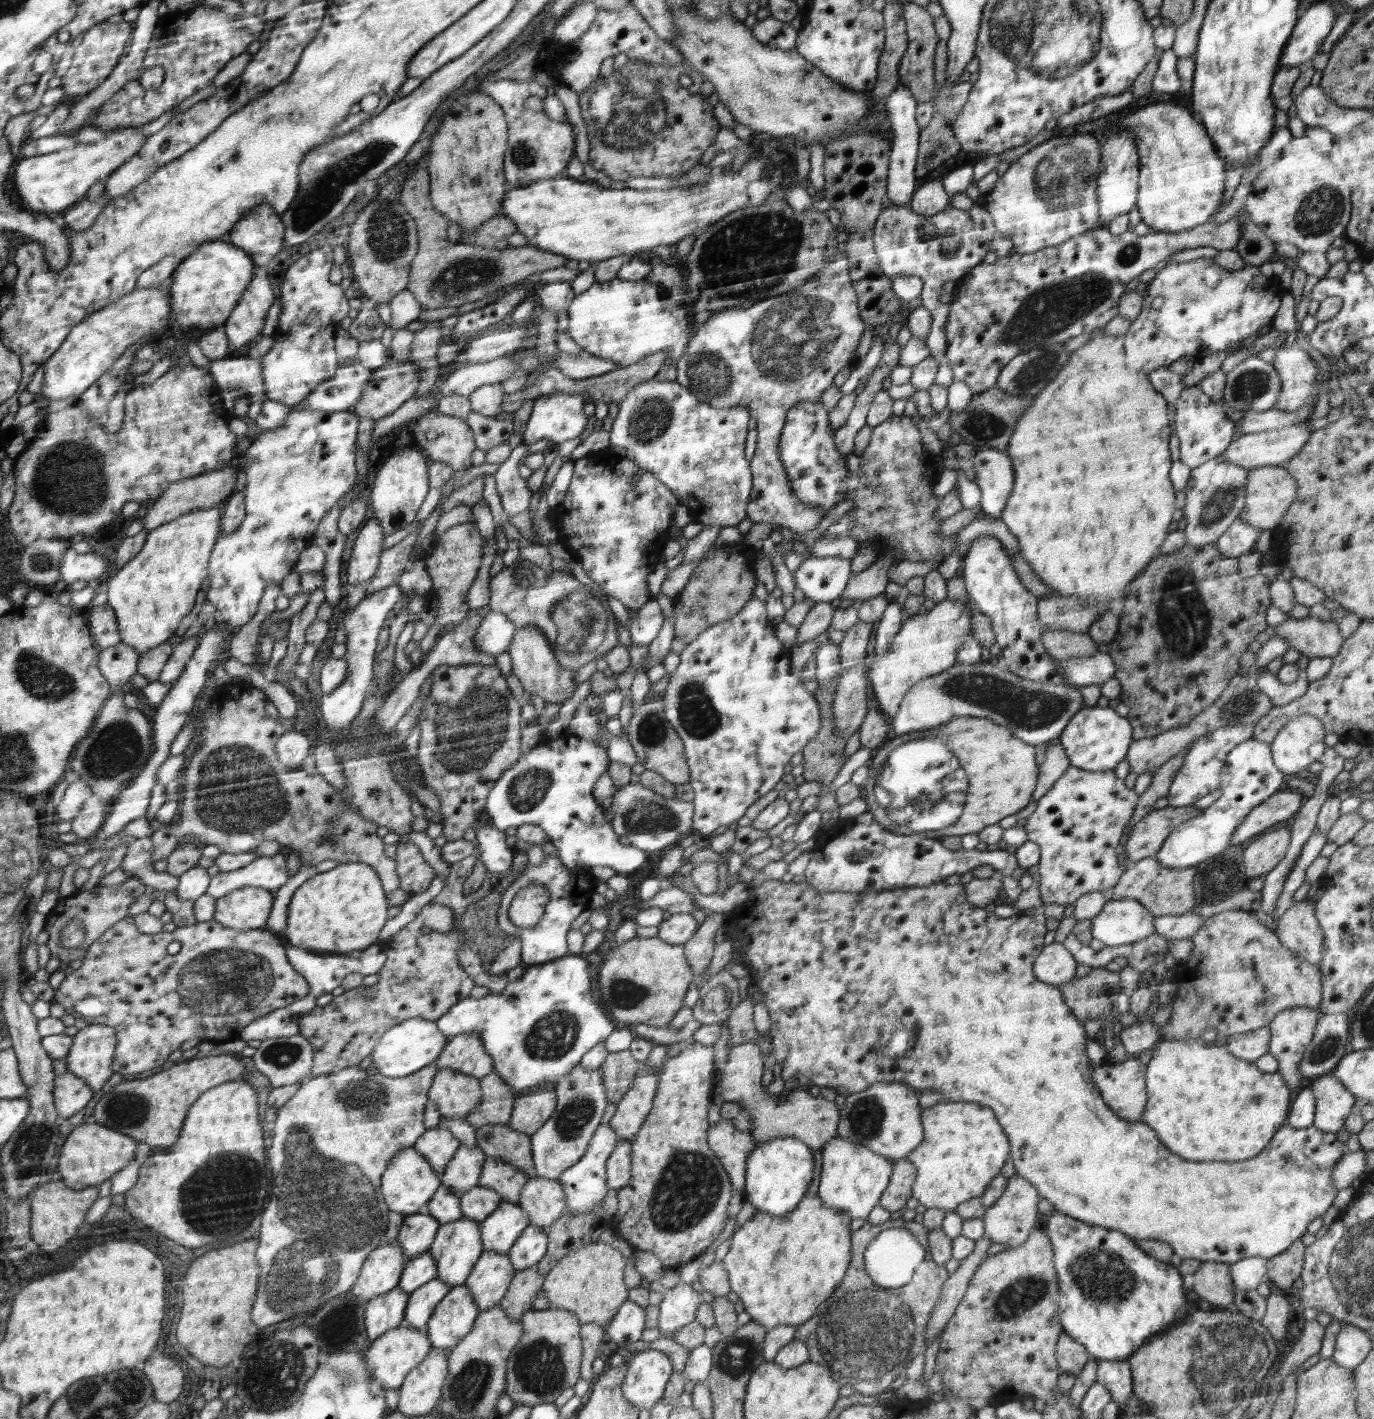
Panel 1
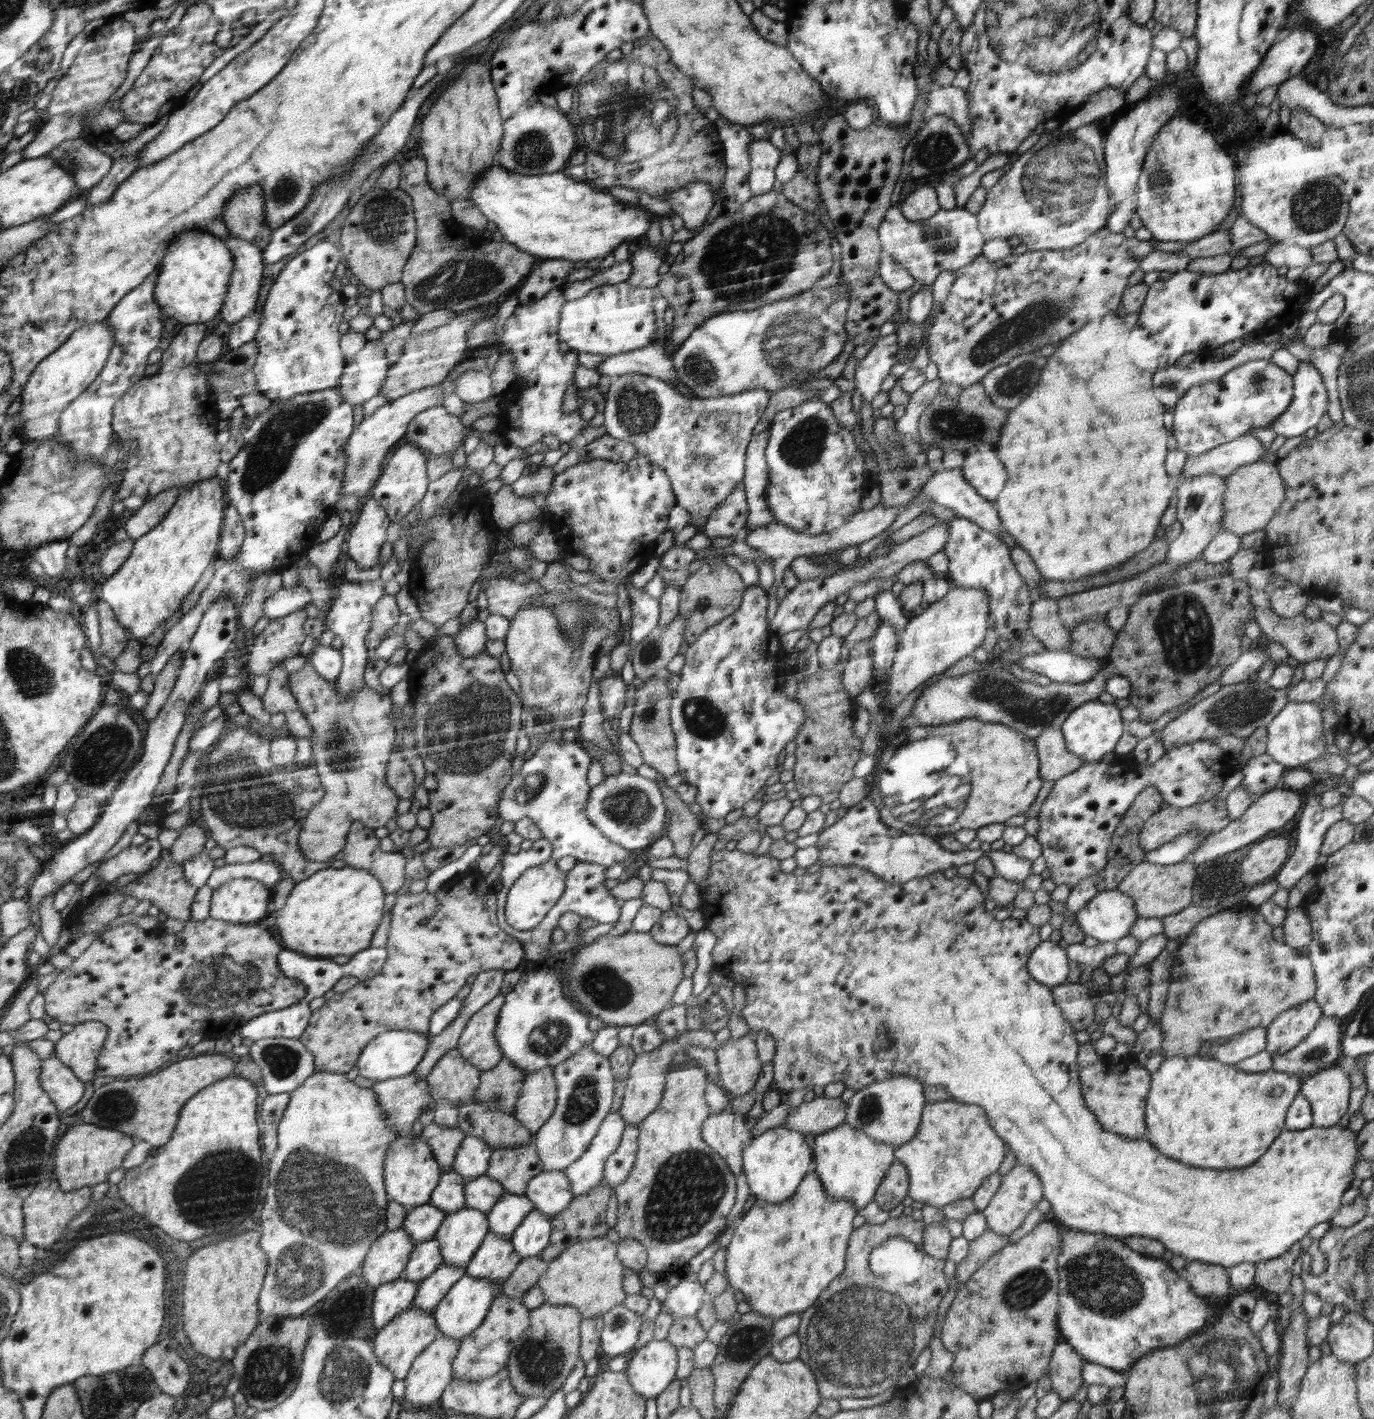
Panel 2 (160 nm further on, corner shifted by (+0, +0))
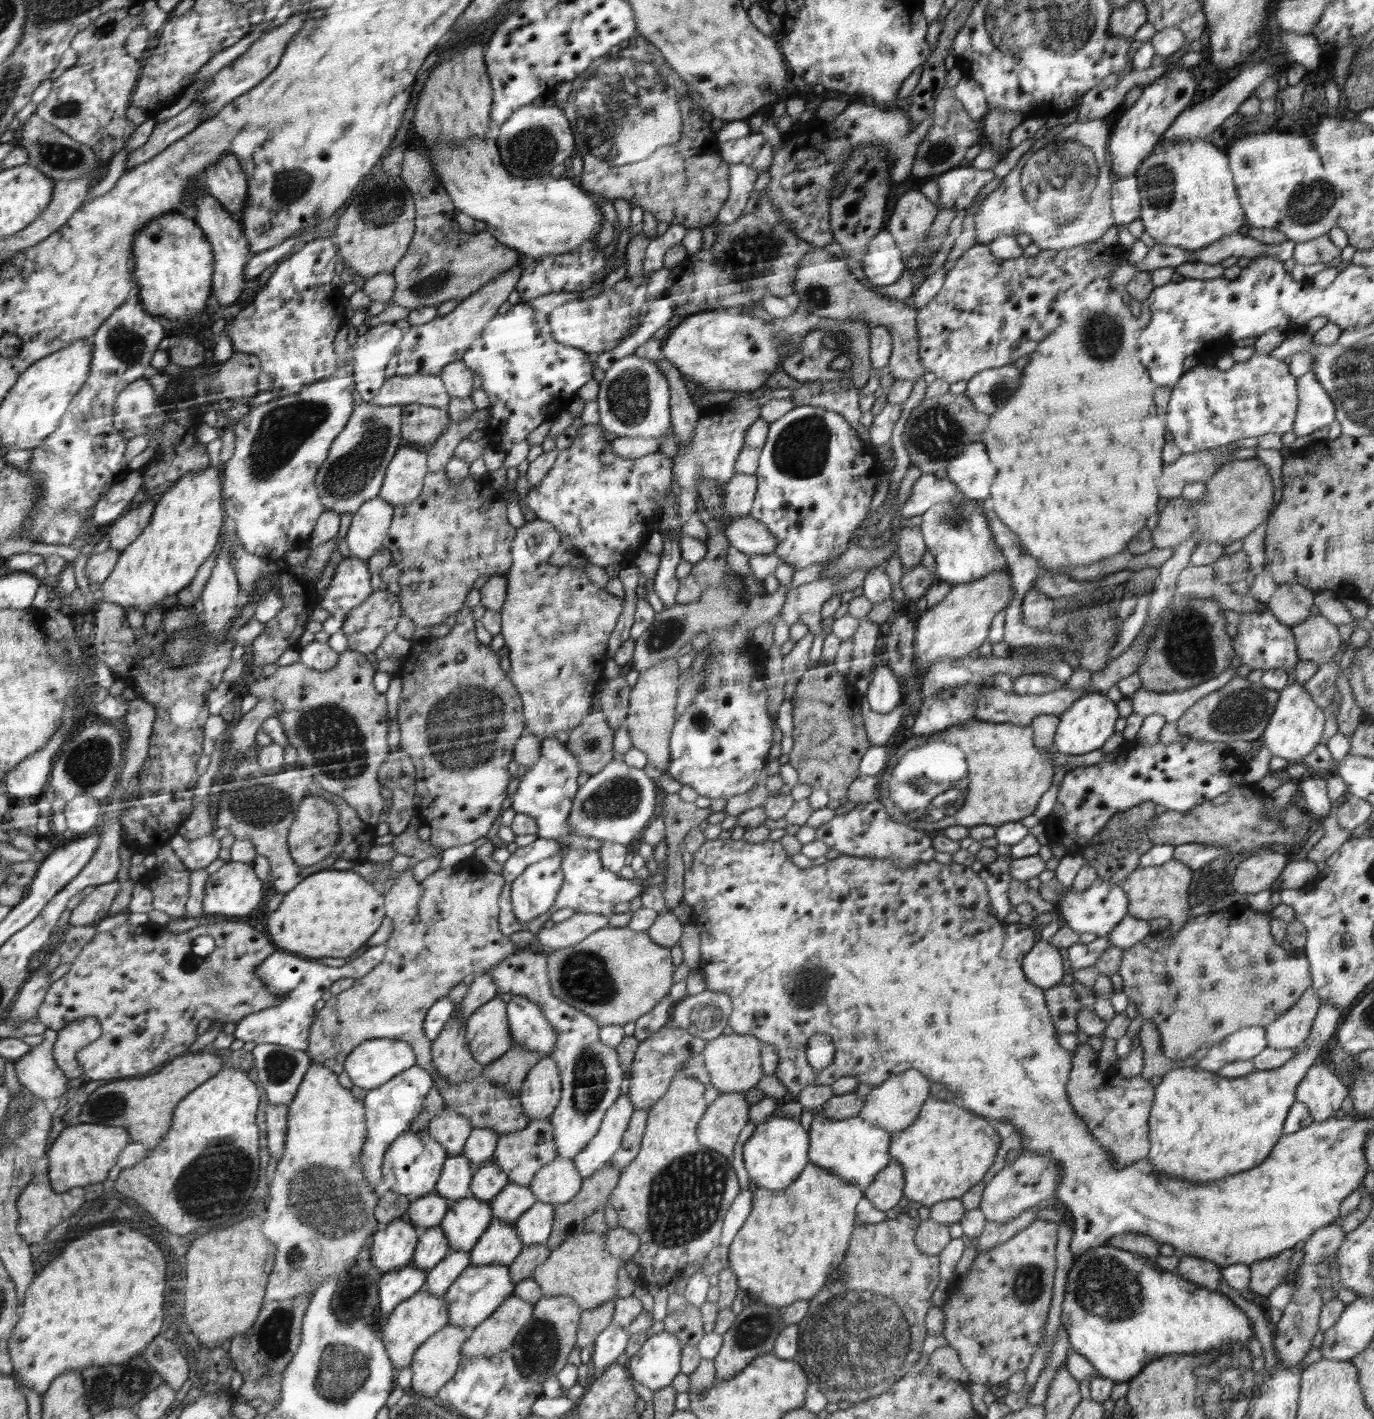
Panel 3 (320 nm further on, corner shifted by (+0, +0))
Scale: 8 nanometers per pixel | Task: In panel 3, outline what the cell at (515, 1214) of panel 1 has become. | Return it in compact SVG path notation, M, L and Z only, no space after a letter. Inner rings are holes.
M512 1183L512 1186L508 1186L508 1190L504 1190L504 1194L500 1194L500 1198L496 1198L496 1202L490 1202L490 1205L494 1219L502 1219L514 1225L518 1217L536 1201L537 1198L529 1186Z

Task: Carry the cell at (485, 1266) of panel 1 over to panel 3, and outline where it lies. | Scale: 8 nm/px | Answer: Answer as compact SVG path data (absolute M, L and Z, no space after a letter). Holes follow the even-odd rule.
M494 1219L475 1248L468 1253L472 1266L510 1266L523 1249L524 1242L521 1241L516 1226L502 1219Z

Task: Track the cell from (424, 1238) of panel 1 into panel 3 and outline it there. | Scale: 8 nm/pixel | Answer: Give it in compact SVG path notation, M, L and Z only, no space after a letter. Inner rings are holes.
M434 1190L423 1197L412 1199L405 1218L422 1231L439 1225L448 1212L449 1201Z

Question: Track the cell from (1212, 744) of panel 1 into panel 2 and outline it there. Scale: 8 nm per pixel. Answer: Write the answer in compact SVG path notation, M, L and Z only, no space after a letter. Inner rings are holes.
M1207 739L1166 751L1158 761L1147 767L1141 767L1138 762L1129 758L1108 764L1100 760L1095 763L1083 763L1078 770L1055 780L1050 794L1036 816L1040 822L1036 838L1041 844L1041 855L1047 860L1046 866L1050 868L1052 882L1056 885L1067 884L1072 888L1086 877L1094 878L1104 868L1113 830L1116 830L1123 814L1146 787L1157 788L1162 799L1170 807L1186 808L1218 797L1223 791L1225 780L1234 771L1234 757L1218 745L1214 745L1212 739Z

